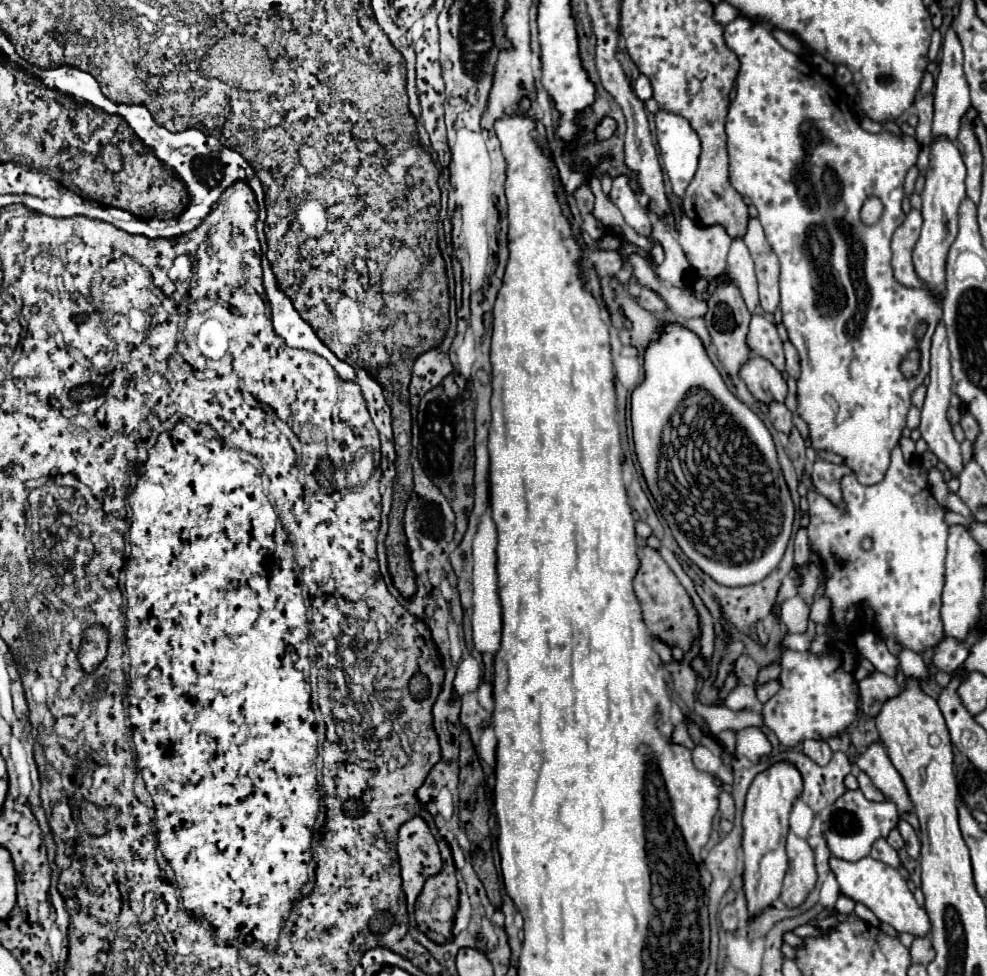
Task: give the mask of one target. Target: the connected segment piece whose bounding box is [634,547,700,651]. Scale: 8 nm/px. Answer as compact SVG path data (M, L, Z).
M652 547L642 549L640 567L634 577L634 591L636 591L638 603L642 607L642 617L644 617L648 631L652 635L660 637L666 645L682 645L682 649L688 651L692 645L692 639L700 631L698 629L698 611L692 605L686 589L676 579L676 575L664 563L660 553Z

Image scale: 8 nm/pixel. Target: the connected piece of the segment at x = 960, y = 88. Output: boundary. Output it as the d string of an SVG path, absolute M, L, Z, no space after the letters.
M950 27L944 35L942 43L942 55L940 55L940 73L934 85L934 121L932 121L932 137L948 137L950 141L956 141L956 135L960 131L960 121L970 109L970 89L962 71L962 45Z

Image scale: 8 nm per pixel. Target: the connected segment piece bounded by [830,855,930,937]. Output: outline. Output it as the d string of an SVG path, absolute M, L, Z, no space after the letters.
M832 855L830 857L830 869L838 879L840 893L850 897L856 903L864 903L882 923L892 925L898 933L906 931L906 933L912 933L914 937L928 935L928 931L930 931L928 913L924 911L924 907L920 907L916 903L906 881L902 879L902 875L894 867L872 859L870 855L860 859L860 861L854 861L854 863L838 859L838 857Z

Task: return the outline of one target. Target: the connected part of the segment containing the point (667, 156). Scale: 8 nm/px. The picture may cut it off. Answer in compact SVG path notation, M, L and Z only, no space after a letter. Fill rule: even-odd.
M668 111L656 113L656 137L672 193L682 197L698 167L700 139L684 117L676 117Z

